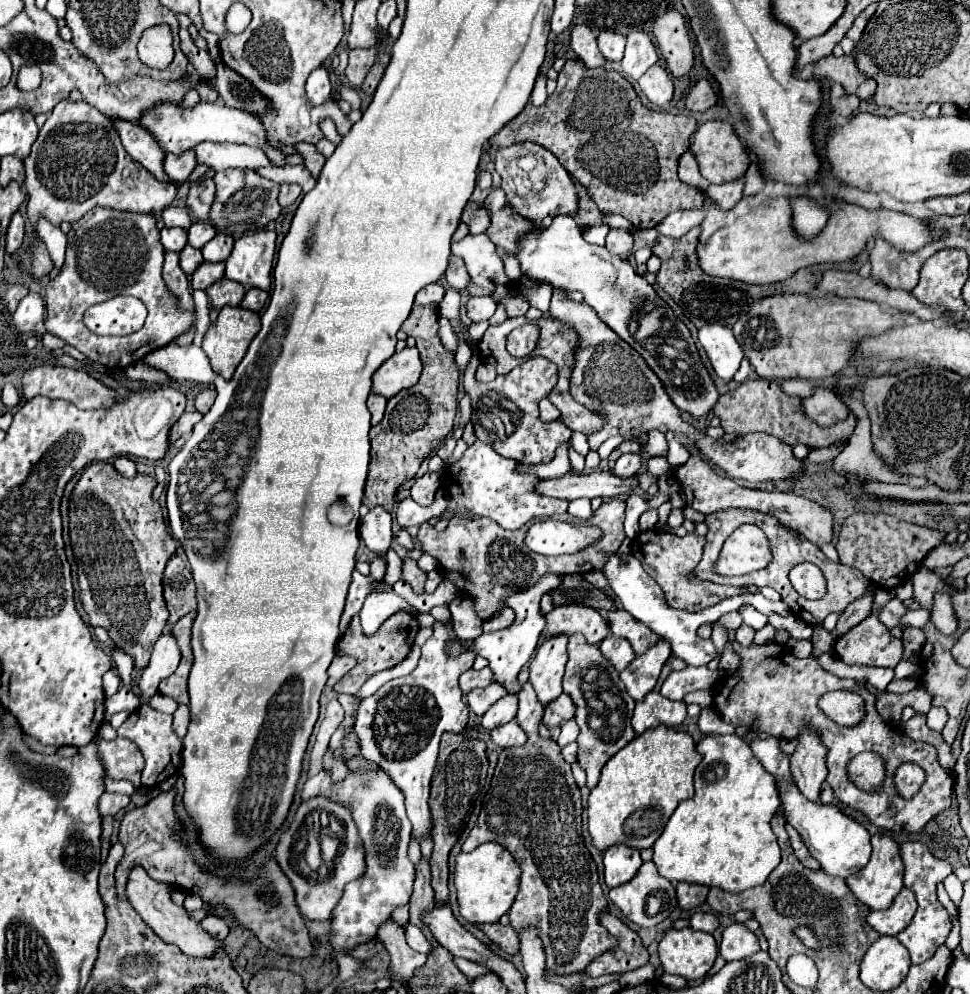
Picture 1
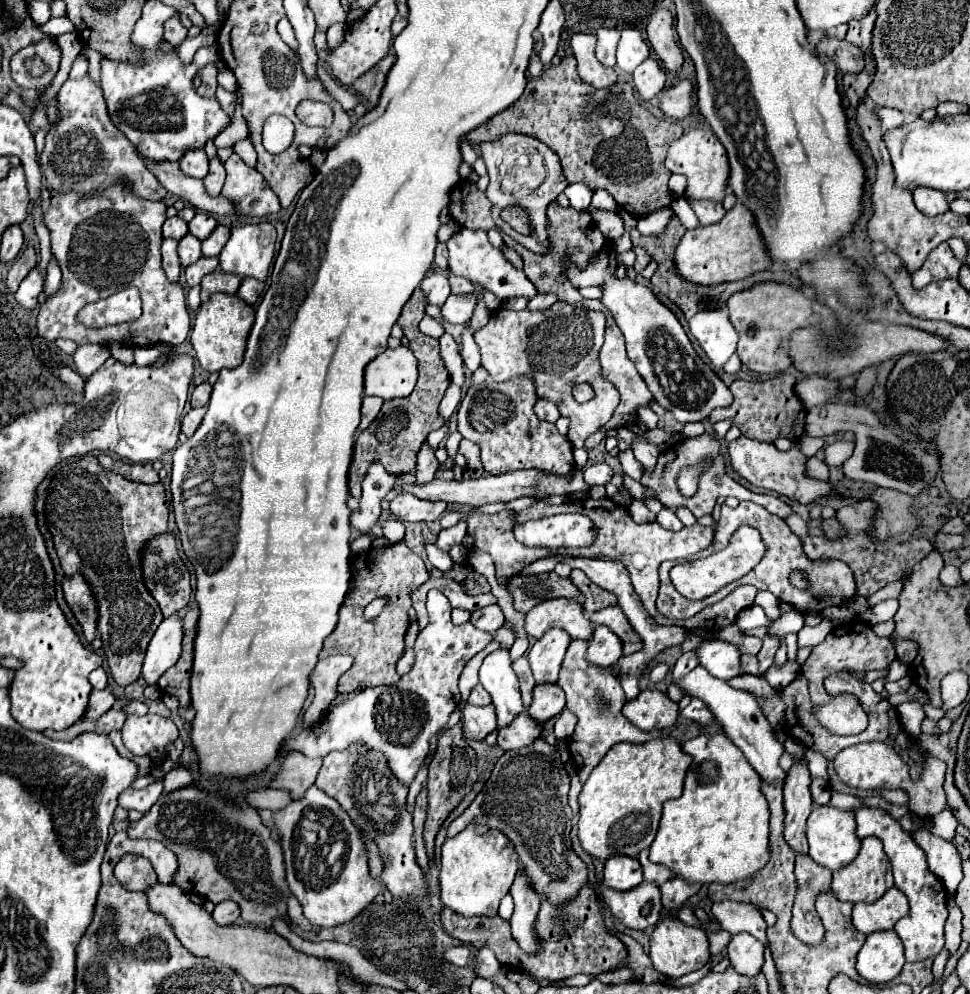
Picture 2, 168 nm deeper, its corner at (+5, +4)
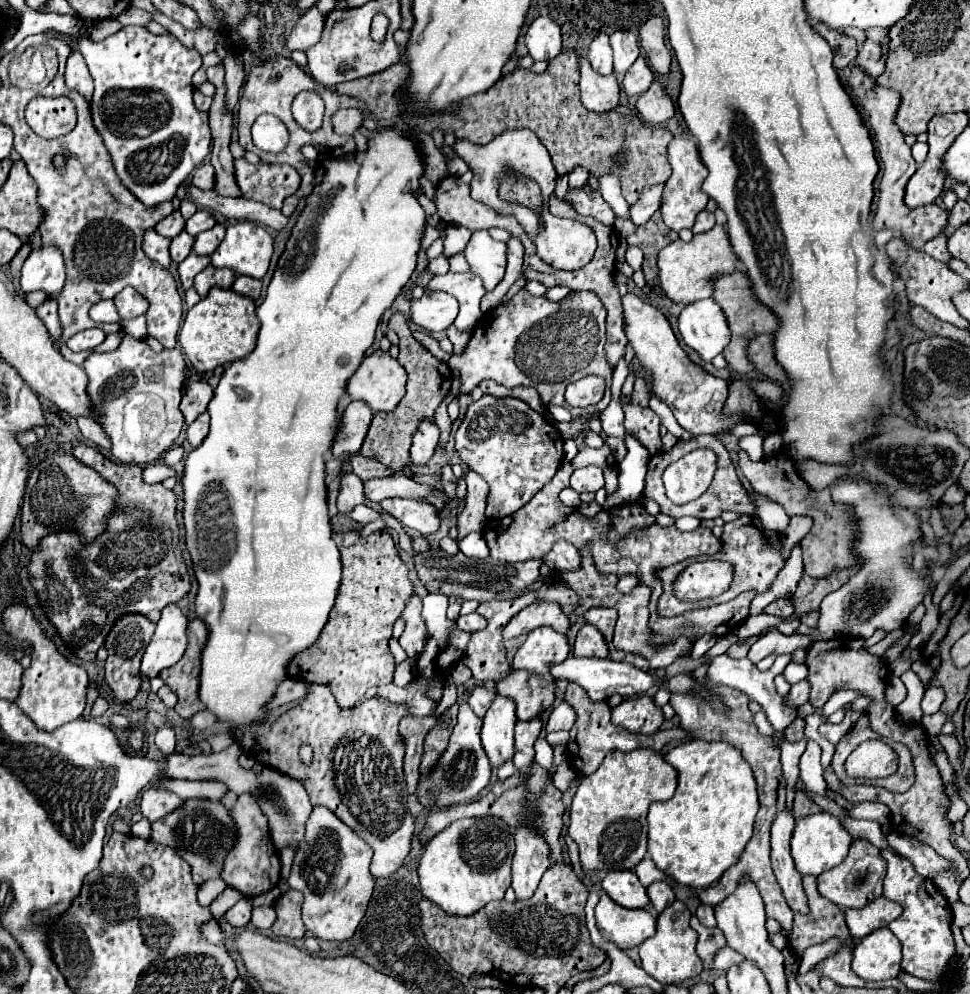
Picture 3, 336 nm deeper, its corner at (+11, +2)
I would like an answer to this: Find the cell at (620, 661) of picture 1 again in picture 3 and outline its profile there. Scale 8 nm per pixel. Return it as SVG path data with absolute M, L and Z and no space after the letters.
M586 624L574 642L574 656L578 658L606 658L608 656L608 644L604 636L598 632L598 628Z

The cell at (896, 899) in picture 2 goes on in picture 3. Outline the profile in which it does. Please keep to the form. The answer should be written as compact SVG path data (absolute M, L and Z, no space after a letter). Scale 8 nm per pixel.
M880 896L864 908L858 908L858 910L846 908L844 916L846 916L846 926L850 930L850 936L860 940L870 932L888 926L888 922L898 918L900 912L902 912L902 906L898 902Z

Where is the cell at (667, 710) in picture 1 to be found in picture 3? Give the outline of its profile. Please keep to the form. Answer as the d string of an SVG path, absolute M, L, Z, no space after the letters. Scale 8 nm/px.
M648 694L626 698L620 706L612 708L612 722L634 734L654 734L664 722L660 706Z

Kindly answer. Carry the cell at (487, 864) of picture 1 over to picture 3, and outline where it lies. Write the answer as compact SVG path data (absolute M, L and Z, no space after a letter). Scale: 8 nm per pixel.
M484 816L456 820L426 844L426 852L418 866L420 890L446 912L470 916L488 902L504 898L510 886L512 856L514 834L500 818Z

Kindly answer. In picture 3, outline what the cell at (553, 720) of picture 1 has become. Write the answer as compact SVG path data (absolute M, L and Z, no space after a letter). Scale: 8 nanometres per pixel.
M512 670L510 676L498 680L498 692L516 700L516 716L520 720L530 720L552 706L556 684L550 674L536 676L526 670Z

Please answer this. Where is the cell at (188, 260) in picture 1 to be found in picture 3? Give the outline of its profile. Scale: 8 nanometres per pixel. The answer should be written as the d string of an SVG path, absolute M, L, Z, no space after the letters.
M180 232L172 244L170 244L170 256L172 256L172 262L180 264L190 252L192 252L192 246L194 246L194 238L190 238L186 232Z

